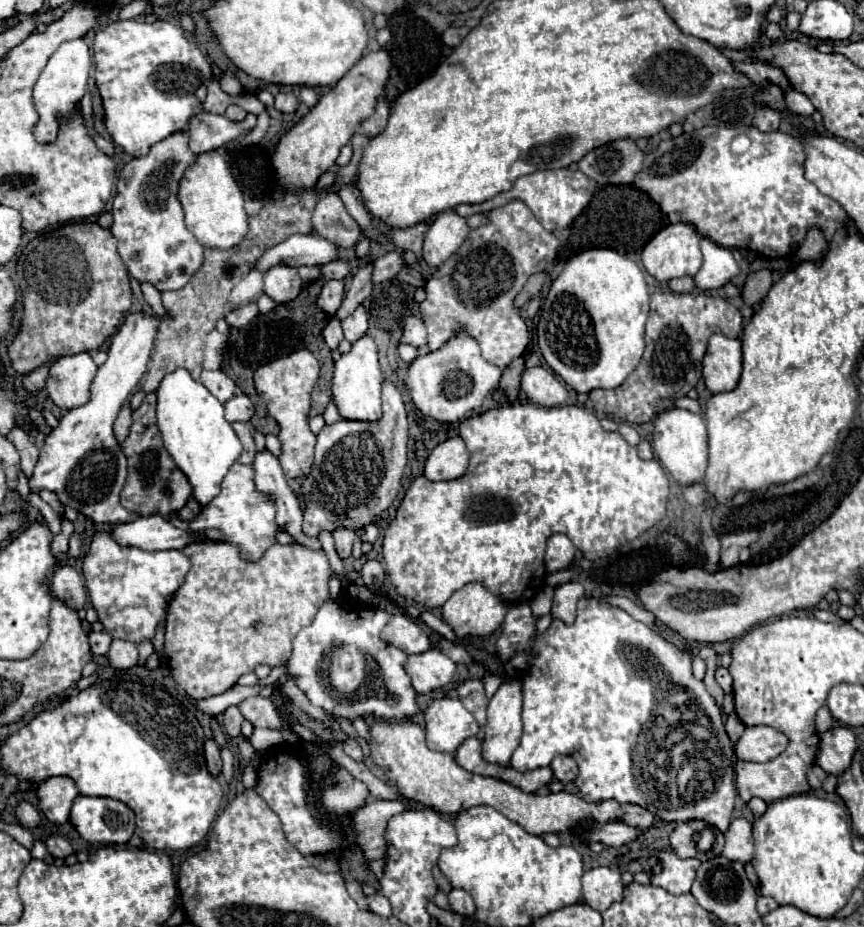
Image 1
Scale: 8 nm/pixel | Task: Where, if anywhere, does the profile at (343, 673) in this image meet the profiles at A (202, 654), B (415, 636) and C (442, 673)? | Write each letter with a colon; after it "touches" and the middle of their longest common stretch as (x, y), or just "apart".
A: touches (313, 619)
B: touches (386, 641)
C: touches (409, 675)

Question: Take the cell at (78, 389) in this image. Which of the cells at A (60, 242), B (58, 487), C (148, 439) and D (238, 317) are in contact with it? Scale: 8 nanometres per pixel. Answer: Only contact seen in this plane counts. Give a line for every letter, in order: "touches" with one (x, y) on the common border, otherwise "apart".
A: touches (73, 354)
B: touches (89, 393)
C: apart
D: apart

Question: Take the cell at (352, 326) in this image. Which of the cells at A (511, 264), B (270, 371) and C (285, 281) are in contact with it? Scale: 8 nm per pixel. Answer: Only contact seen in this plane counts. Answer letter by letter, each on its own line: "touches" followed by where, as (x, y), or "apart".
A: apart
B: apart
C: apart

